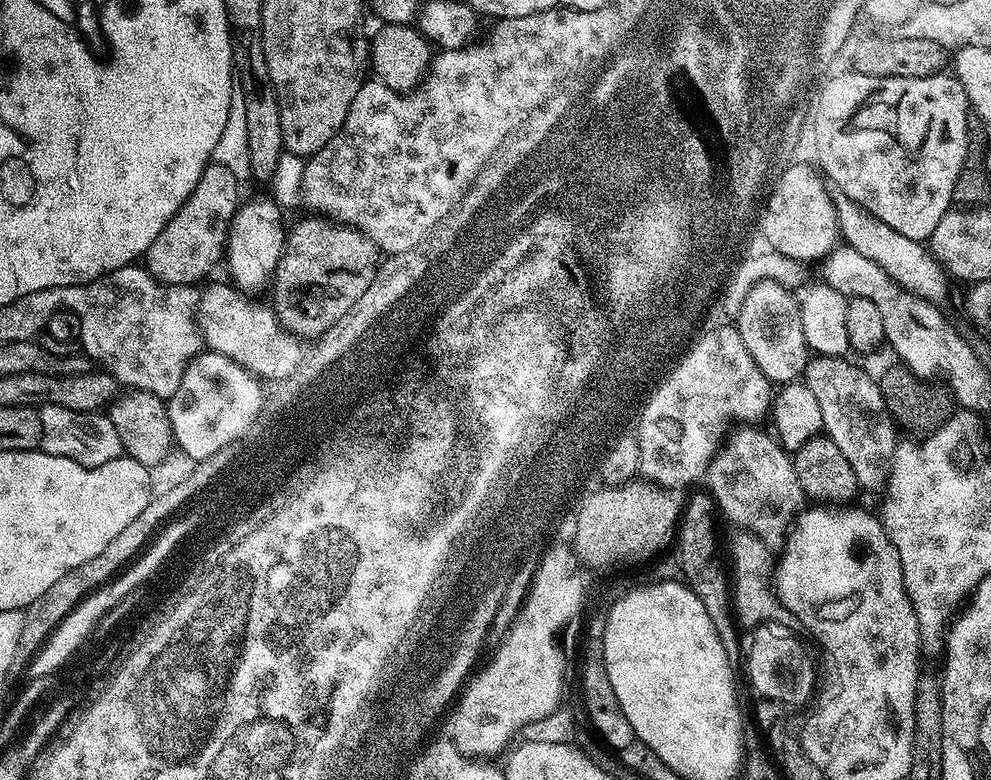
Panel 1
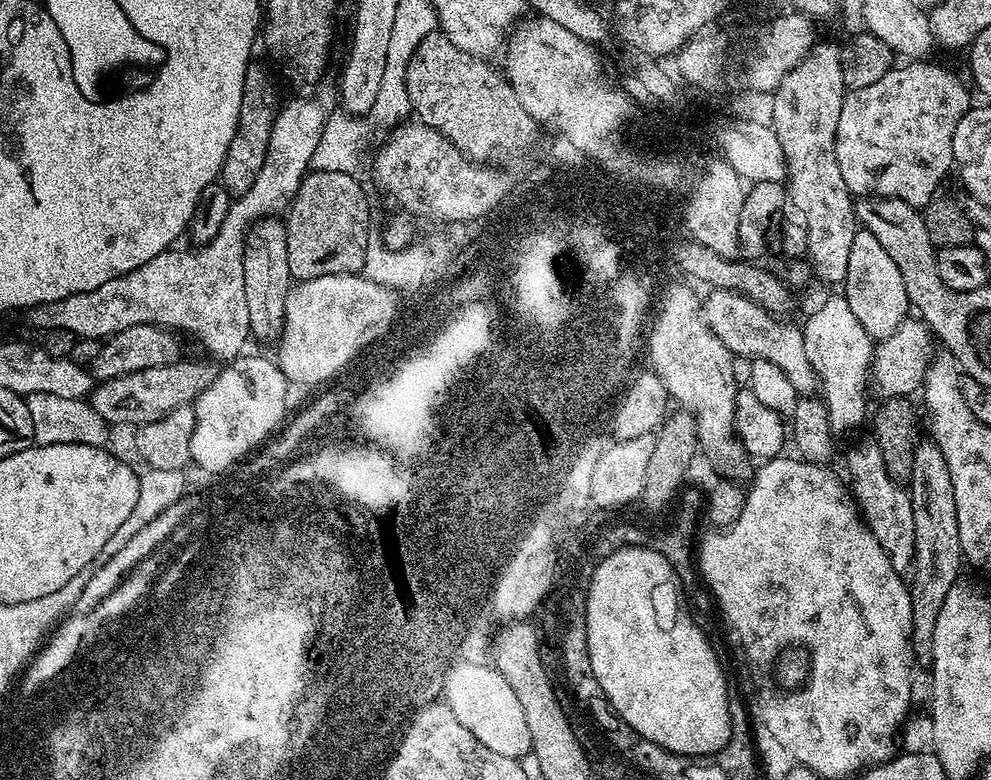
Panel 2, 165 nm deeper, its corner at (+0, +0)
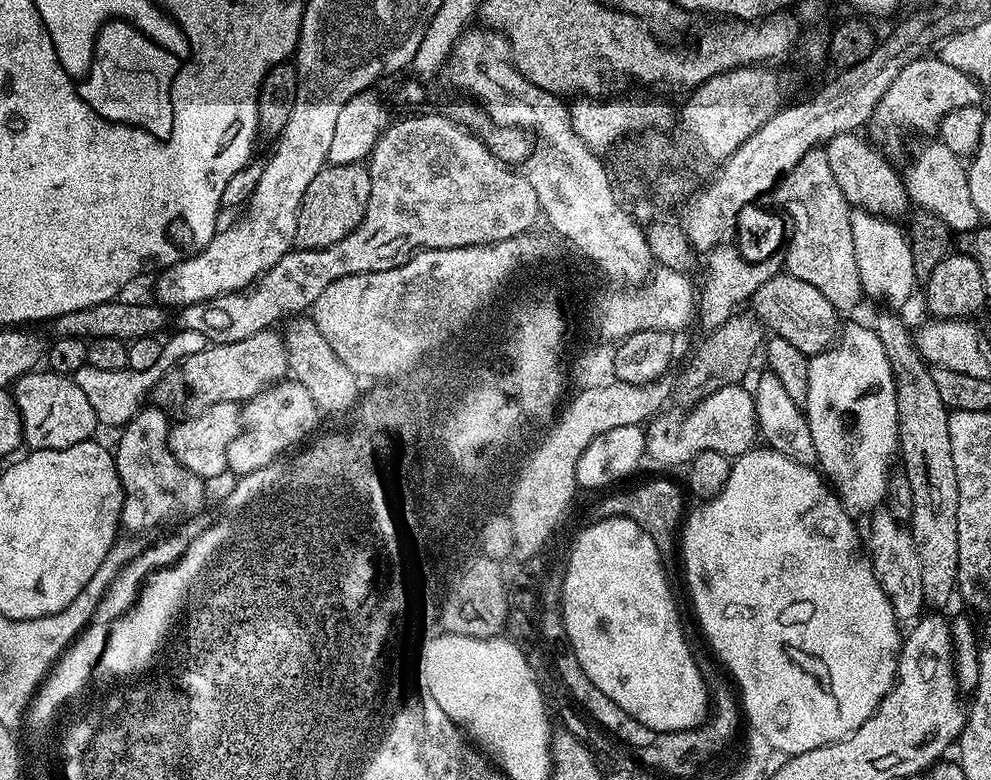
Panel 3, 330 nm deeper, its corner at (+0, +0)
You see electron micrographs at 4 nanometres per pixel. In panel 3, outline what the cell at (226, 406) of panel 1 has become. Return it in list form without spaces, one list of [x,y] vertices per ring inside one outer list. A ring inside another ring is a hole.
[[[285,378],[279,384],[272,385],[264,392],[260,392],[253,400],[247,401],[242,408],[243,427],[240,429],[238,438],[234,438],[234,442],[230,444],[228,451],[228,470],[234,471],[239,477],[250,474],[254,470],[264,468],[271,464],[287,448],[295,449],[303,436],[308,436],[316,428],[316,423],[322,419],[322,413],[316,407],[314,398],[310,398],[310,390],[306,390],[306,386],[299,384],[295,378]]]

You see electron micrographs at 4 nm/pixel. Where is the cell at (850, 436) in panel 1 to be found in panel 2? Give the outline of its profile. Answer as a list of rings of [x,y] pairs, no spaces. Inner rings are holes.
[[[874,438],[860,441],[848,454],[846,466],[853,484],[850,491],[868,529],[886,550],[896,571],[907,571],[915,557],[914,510],[911,493],[888,476],[881,447]]]

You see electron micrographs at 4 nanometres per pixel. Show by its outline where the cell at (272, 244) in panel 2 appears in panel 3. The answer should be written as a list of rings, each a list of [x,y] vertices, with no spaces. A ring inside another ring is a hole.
[[[296,318],[288,329],[283,329],[284,344],[288,347],[288,367],[291,375],[306,390],[310,390],[310,398],[314,398],[316,407],[321,413],[344,412],[347,408],[355,409],[362,396],[361,381],[330,350],[326,338],[318,330],[318,326],[310,318]]]

